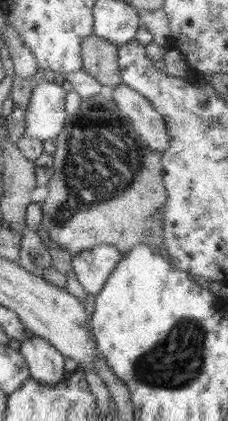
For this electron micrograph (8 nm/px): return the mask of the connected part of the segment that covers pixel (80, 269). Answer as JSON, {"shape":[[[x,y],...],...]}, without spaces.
{"shape":[[[99,245],[80,255],[73,256],[73,273],[85,293],[94,297],[107,285],[112,272],[123,261],[124,253],[112,245]]]}

